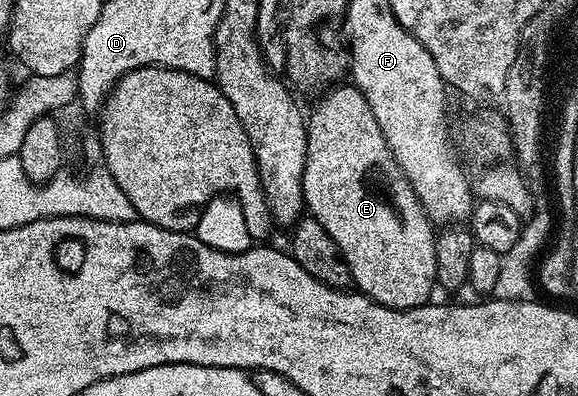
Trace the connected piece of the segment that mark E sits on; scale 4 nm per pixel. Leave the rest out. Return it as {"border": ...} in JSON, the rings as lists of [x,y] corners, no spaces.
{"border":[[[343,86],[331,89],[328,95],[316,108],[316,112],[310,117],[306,128],[306,165],[304,166],[304,178],[302,179],[302,199],[309,215],[324,230],[328,230],[328,238],[336,242],[340,254],[350,271],[350,278],[353,287],[368,299],[373,300],[375,304],[382,304],[386,308],[420,308],[431,299],[430,291],[435,291],[436,281],[436,239],[435,225],[431,224],[430,219],[422,208],[422,201],[412,190],[406,173],[402,171],[401,166],[394,158],[394,153],[390,151],[390,145],[386,142],[386,135],[382,132],[382,127],[378,125],[378,119],[374,117],[374,111],[368,106],[364,94],[353,86]]]}

